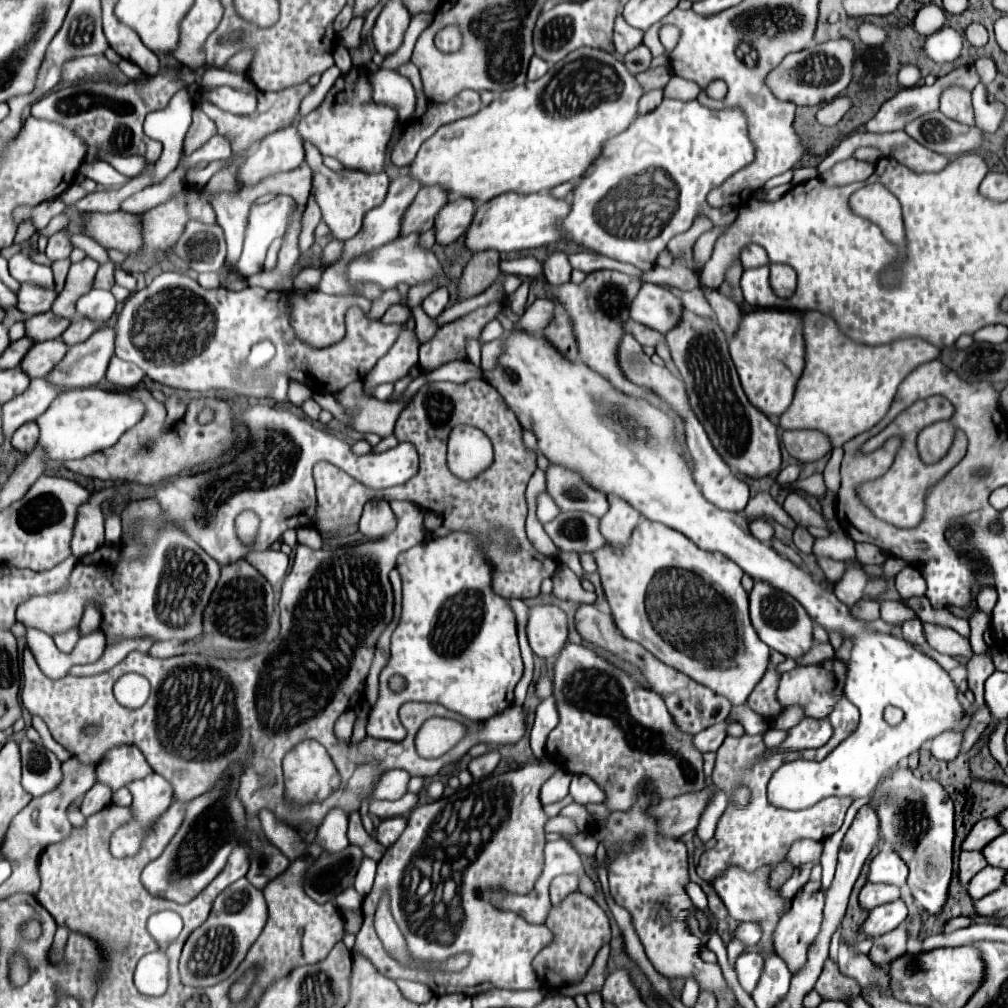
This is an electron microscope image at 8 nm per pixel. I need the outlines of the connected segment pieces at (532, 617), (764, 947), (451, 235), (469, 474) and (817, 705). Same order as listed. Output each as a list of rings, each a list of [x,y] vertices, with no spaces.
[[[555,604],[529,606],[527,636],[533,652],[539,658],[557,656],[567,644],[569,636],[567,614]]]
[[[765,866],[761,870],[755,870],[755,872],[745,872],[741,868],[729,868],[727,874],[723,874],[721,878],[717,878],[713,882],[713,888],[717,890],[719,898],[727,906],[733,920],[737,920],[737,922],[757,922],[761,926],[763,936],[761,936],[759,948],[761,948],[763,956],[773,956],[775,954],[773,932],[775,932],[775,926],[779,924],[779,920],[787,914],[787,910],[791,906],[791,900],[781,896],[779,888],[769,886],[771,872],[773,872],[773,868],[769,868],[769,866]]]
[[[465,196],[453,198],[449,206],[445,206],[443,214],[437,216],[437,222],[435,222],[437,242],[451,244],[457,238],[461,238],[471,226],[475,210],[477,210],[477,204],[471,198],[465,198]]]
[[[457,426],[449,436],[447,464],[459,478],[475,478],[493,462],[493,446],[478,428]]]
[[[827,660],[823,664],[815,666],[797,666],[791,672],[785,672],[781,678],[781,690],[777,692],[777,698],[785,702],[787,706],[791,704],[801,704],[807,710],[807,716],[813,718],[827,718],[841,696],[845,688],[845,664],[839,660]]]

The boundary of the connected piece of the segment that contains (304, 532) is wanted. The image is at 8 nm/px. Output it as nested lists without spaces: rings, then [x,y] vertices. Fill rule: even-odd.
[[[301,526],[301,528],[297,528],[297,538],[299,538],[301,544],[311,546],[315,550],[319,550],[323,546],[323,538],[321,538],[321,534],[313,526]]]

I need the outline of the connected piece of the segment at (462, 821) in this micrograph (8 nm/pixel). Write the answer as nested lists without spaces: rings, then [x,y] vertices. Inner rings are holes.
[[[541,758],[539,762],[525,764],[517,770],[503,772],[497,776],[489,776],[483,780],[473,782],[467,788],[459,788],[451,796],[443,796],[431,804],[417,806],[409,814],[409,824],[401,838],[387,848],[385,856],[381,858],[377,866],[377,876],[373,890],[365,896],[363,900],[363,923],[361,930],[357,932],[357,942],[355,948],[361,952],[383,976],[397,980],[397,978],[407,978],[407,980],[419,980],[425,982],[433,994],[451,994],[451,992],[461,992],[465,996],[475,996],[479,992],[491,990],[491,988],[507,988],[507,990],[533,990],[539,988],[539,980],[533,970],[533,958],[537,952],[551,942],[551,930],[547,926],[535,926],[527,924],[521,916],[517,914],[505,914],[501,910],[493,910],[487,902],[481,902],[477,898],[477,888],[479,886],[501,886],[503,890],[515,890],[519,894],[525,894],[525,890],[533,888],[533,882],[539,878],[541,868],[543,868],[543,826],[547,824],[549,816],[543,812],[543,806],[539,802],[539,790],[543,782],[547,782],[553,774],[557,772],[557,766],[549,758]],[[419,858],[425,860],[429,858],[435,862],[431,868],[433,872],[427,876],[431,884],[435,884],[435,890],[429,890],[423,898],[417,896],[417,886],[419,880],[425,876],[425,872],[419,868]],[[447,880],[455,882],[455,898],[447,900],[445,890],[441,884]],[[383,894],[389,896],[391,904],[391,914],[405,936],[407,950],[417,962],[445,962],[447,958],[455,954],[471,954],[469,966],[459,972],[441,972],[441,970],[417,970],[411,966],[403,966],[397,960],[389,956],[389,952],[383,948],[374,927],[374,916]]]

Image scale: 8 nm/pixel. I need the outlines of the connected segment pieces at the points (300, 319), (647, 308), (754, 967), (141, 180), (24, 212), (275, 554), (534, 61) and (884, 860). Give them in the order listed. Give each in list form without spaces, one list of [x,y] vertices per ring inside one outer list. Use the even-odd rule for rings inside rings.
[[[311,290],[305,294],[291,296],[291,326],[297,338],[313,348],[329,348],[343,340],[345,336],[345,314],[351,306],[359,306],[363,312],[369,312],[371,302],[365,296],[327,296],[323,292]]]
[[[643,284],[629,314],[635,322],[667,334],[681,322],[683,302],[665,286]]]
[[[747,950],[737,958],[735,970],[739,976],[739,984],[747,994],[751,994],[757,988],[757,982],[759,982],[761,970],[763,970],[763,962],[765,962],[763,956],[755,950]]]
[[[151,168],[143,170],[139,176],[133,178],[133,182],[129,182],[129,186],[123,186],[119,190],[99,190],[99,192],[87,194],[79,202],[75,202],[73,208],[81,210],[81,212],[115,212],[115,210],[119,210],[119,204],[127,196],[131,196],[131,194],[135,194],[147,186],[145,174],[149,174],[149,170]]]
[[[55,198],[55,200],[43,202],[41,206],[35,206],[35,208],[21,208],[13,216],[17,218],[17,224],[23,222],[23,220],[33,220],[33,224],[37,226],[37,230],[43,230],[43,228],[47,228],[47,224],[51,222],[51,218],[57,216],[57,214],[61,214],[65,208],[67,208],[65,202],[61,198]]]
[[[281,550],[253,552],[245,558],[249,558],[249,562],[253,562],[253,566],[257,566],[257,570],[261,570],[261,574],[271,582],[271,586],[275,590],[281,588],[283,578],[287,574],[287,566],[289,566],[289,558]]]
[[[533,56],[533,58],[531,58],[531,64],[529,64],[527,80],[537,80],[537,78],[541,78],[545,72],[547,72],[547,62],[541,60],[539,56]]]
[[[881,850],[869,866],[869,882],[879,882],[879,884],[897,884],[905,886],[907,882],[909,868],[905,866],[903,858],[895,850]]]

